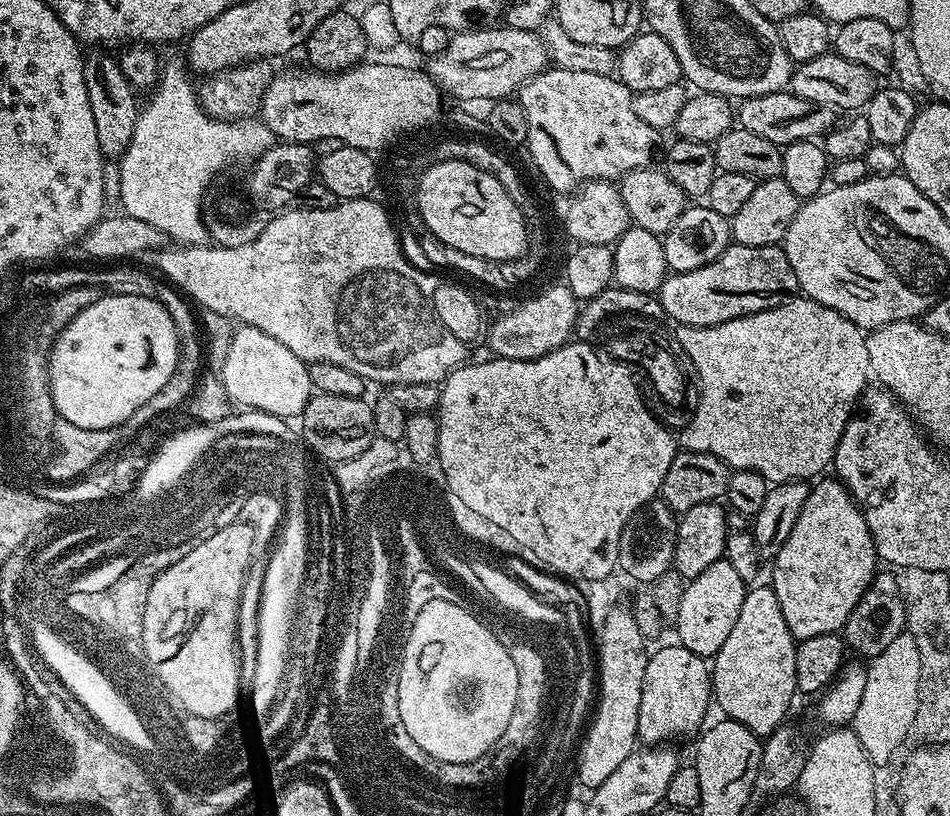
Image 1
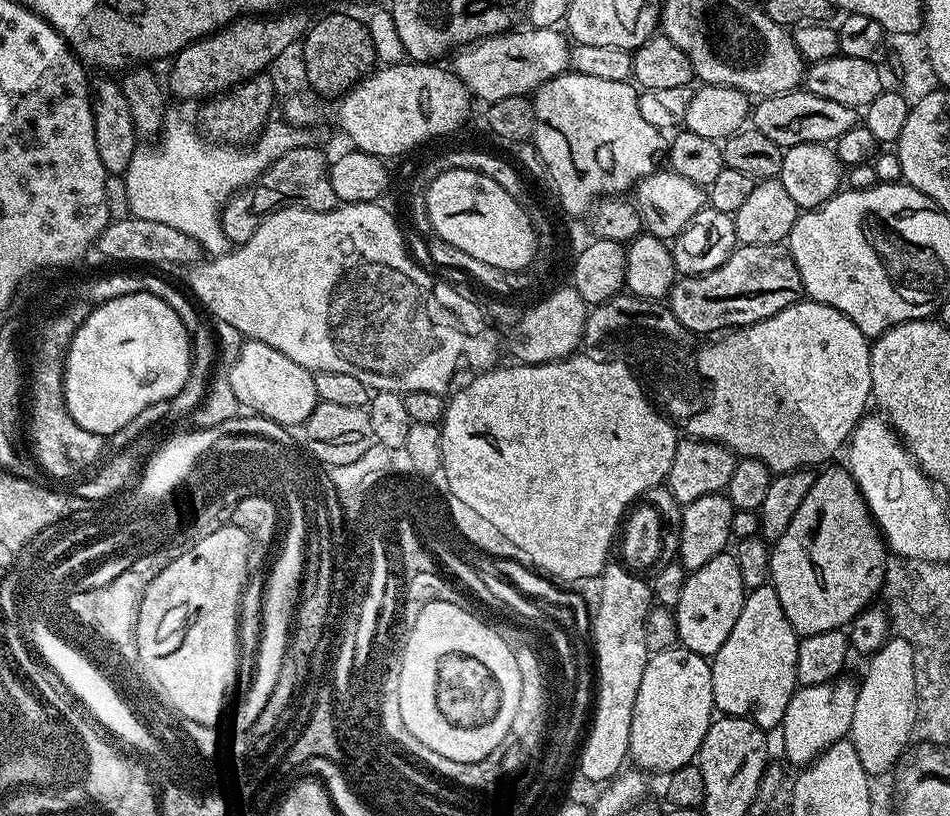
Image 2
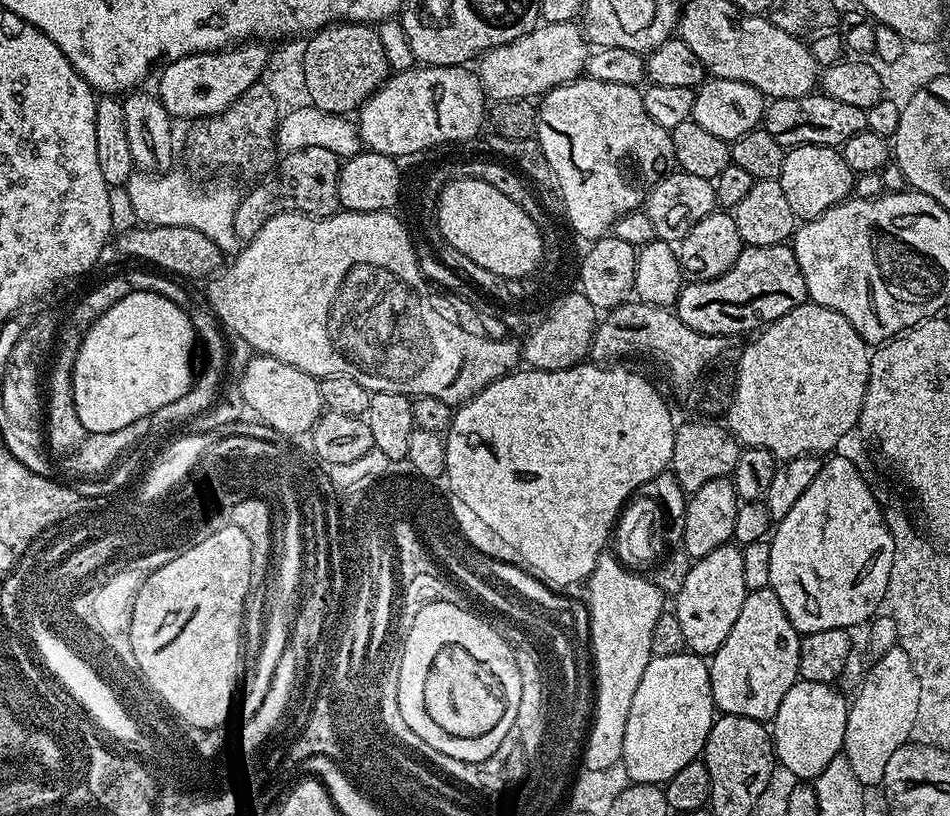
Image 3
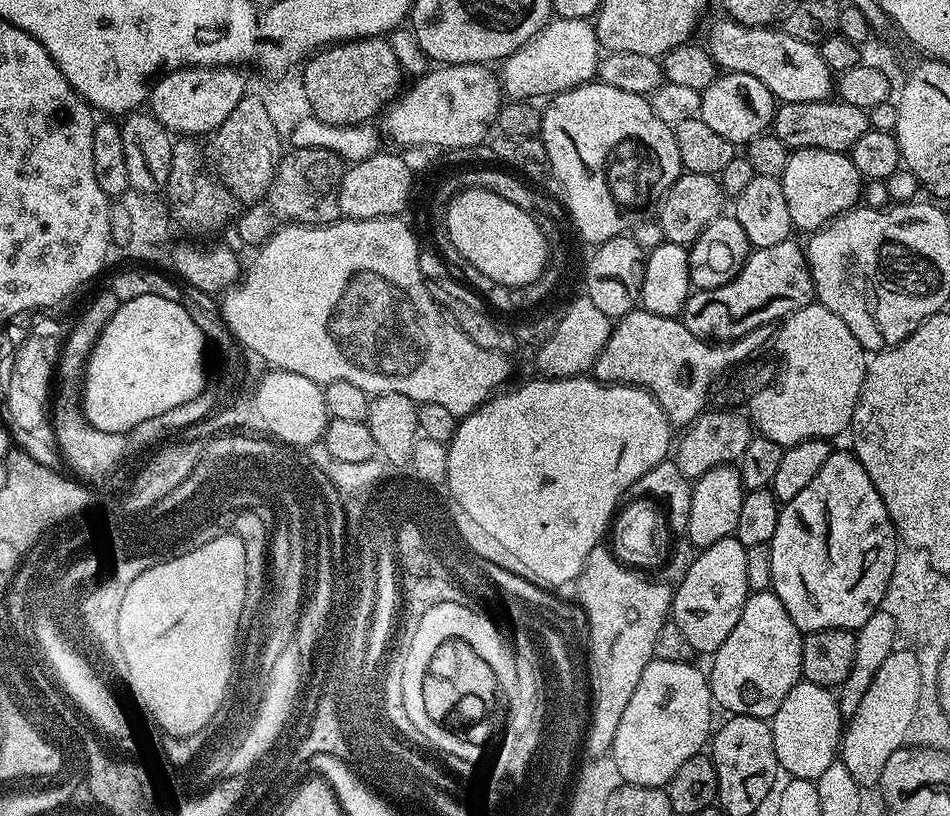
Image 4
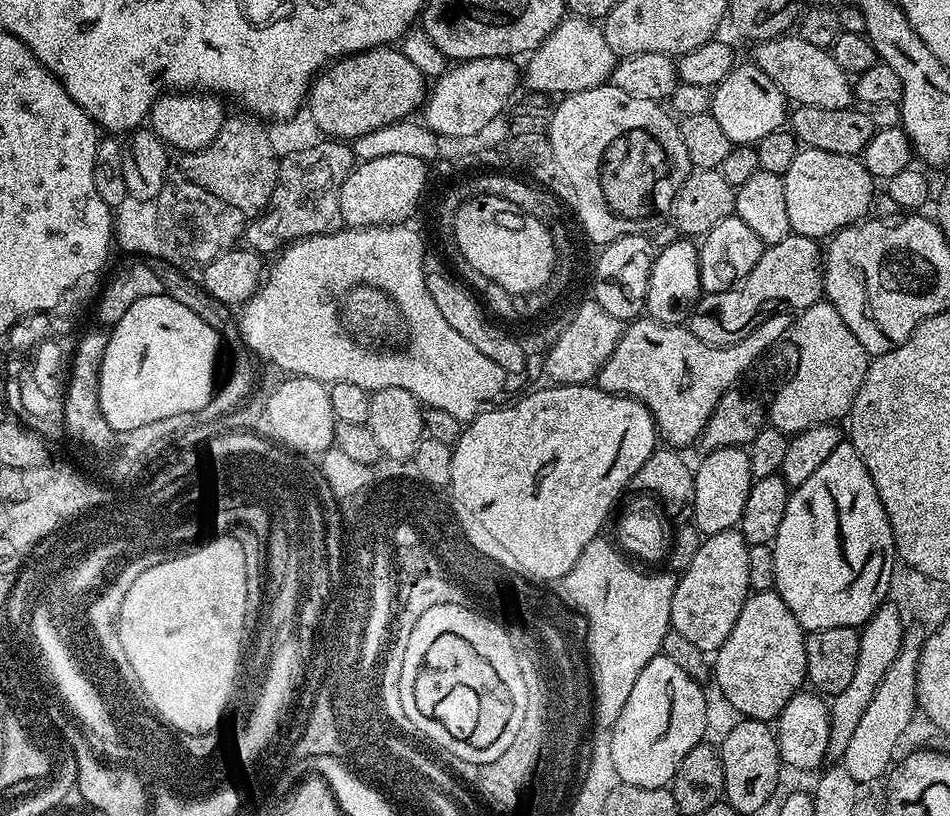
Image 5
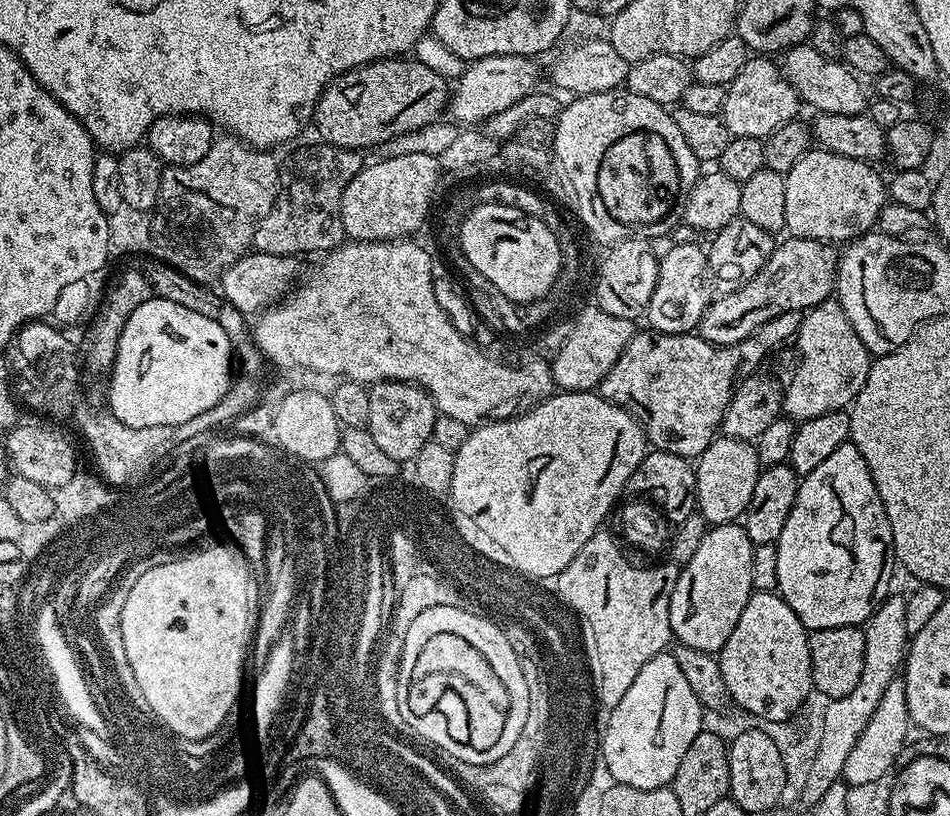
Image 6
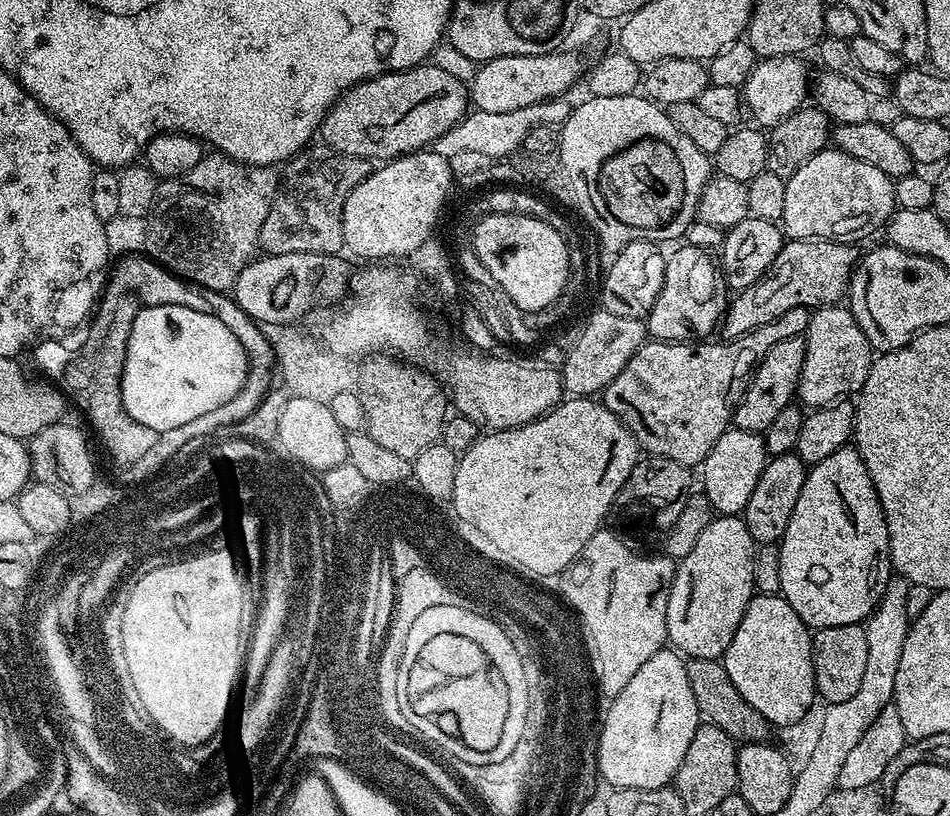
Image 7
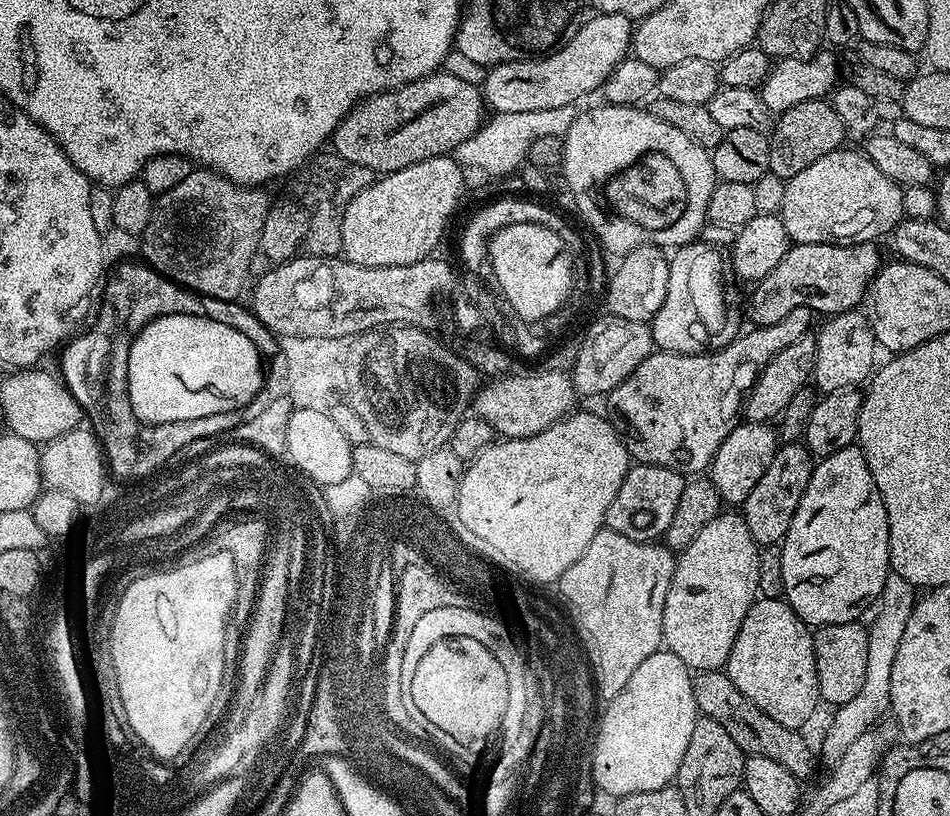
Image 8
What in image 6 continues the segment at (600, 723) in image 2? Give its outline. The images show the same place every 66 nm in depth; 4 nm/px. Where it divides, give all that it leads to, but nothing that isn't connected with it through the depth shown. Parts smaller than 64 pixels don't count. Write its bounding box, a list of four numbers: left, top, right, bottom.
[554,530,681,710]

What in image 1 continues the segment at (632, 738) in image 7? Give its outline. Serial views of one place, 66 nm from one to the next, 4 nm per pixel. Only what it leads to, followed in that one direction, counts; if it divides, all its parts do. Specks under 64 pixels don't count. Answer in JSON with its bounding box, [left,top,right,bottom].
[638,642,712,746]

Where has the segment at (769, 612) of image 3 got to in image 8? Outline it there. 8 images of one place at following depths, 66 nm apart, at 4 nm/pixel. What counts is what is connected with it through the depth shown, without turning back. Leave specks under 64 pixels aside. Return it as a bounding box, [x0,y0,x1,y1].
[726,598,821,729]

